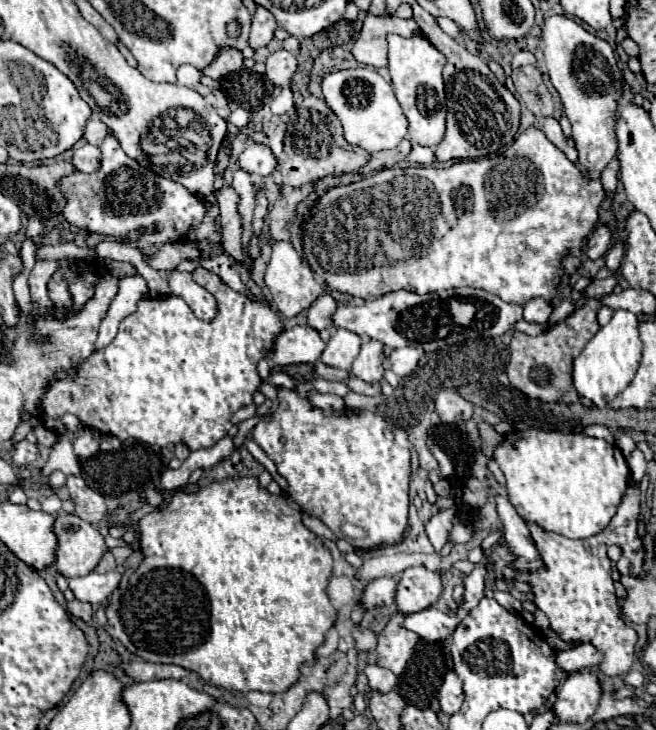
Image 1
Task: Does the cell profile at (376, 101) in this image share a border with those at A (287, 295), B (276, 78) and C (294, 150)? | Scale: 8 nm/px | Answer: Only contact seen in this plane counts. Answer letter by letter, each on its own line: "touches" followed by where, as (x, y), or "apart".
A: apart
B: apart
C: touches (342, 126)

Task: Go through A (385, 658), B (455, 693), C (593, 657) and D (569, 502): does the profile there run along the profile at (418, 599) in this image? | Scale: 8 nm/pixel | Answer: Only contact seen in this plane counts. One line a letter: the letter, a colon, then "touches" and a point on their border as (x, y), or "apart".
A: touches (400, 612)
B: apart
C: apart
D: apart

